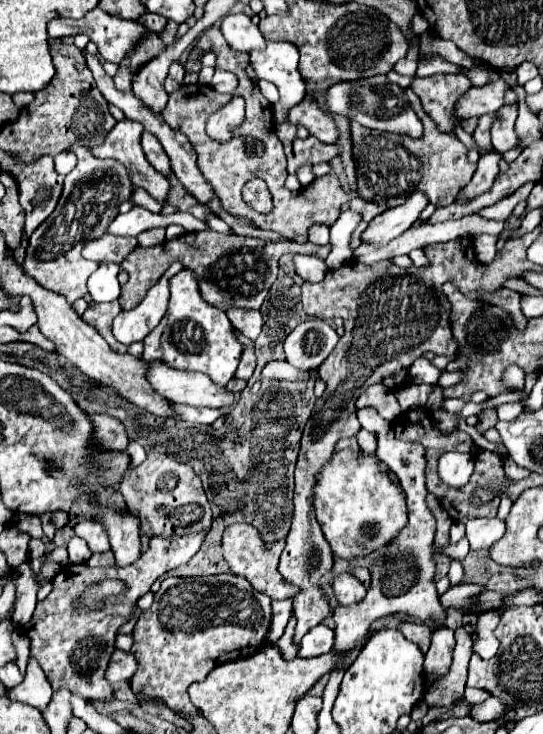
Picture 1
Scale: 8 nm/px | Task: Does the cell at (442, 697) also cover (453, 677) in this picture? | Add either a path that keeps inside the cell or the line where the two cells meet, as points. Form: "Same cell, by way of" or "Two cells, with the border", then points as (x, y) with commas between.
Same cell, by way of (450, 687)

